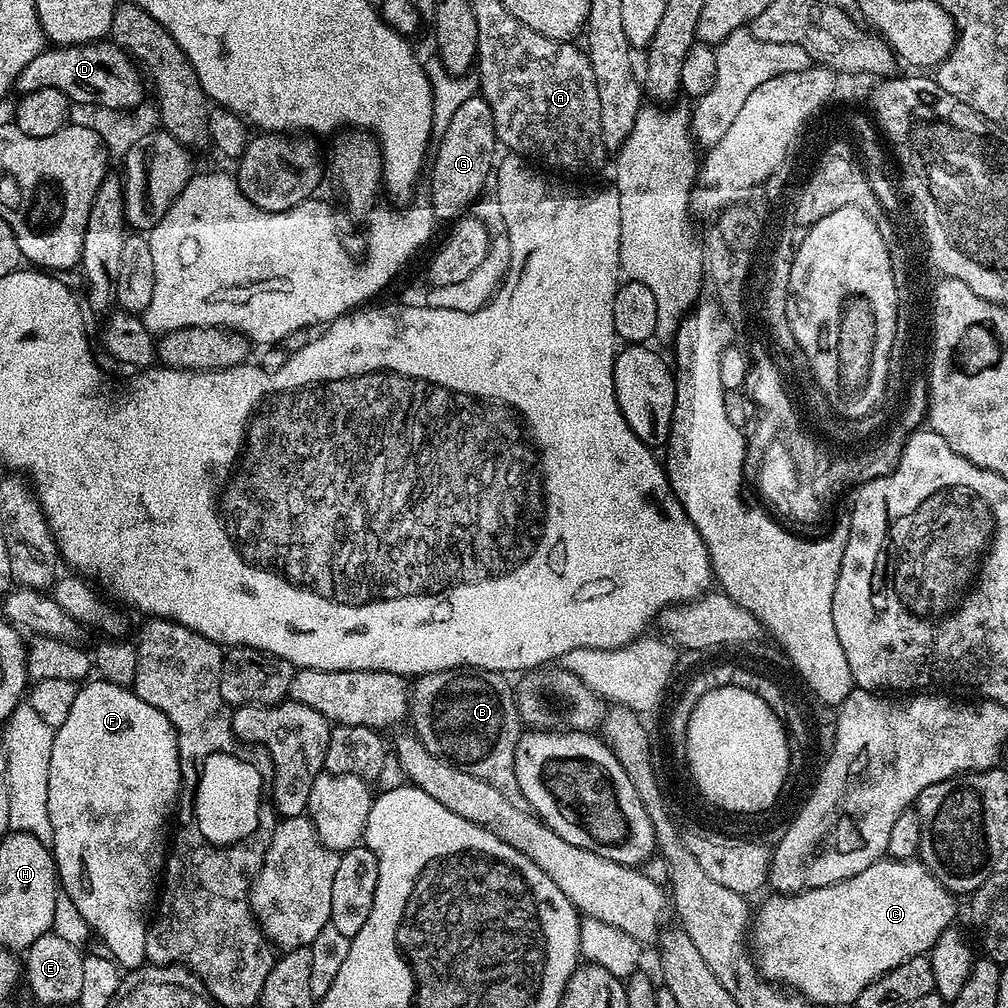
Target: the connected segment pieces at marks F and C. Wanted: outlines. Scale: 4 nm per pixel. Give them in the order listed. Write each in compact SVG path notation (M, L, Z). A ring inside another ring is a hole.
M92 678L78 687L77 697L71 703L70 712L60 728L55 729L55 733L54 750L50 750L50 798L46 798L46 806L50 806L52 827L50 847L52 858L56 861L59 887L63 895L70 897L74 906L78 906L82 918L86 918L86 922L92 928L95 939L110 948L112 960L121 969L143 968L146 964L146 934L154 905L158 900L158 889L162 884L162 873L166 863L166 841L170 836L170 821L180 799L180 755L176 731L170 718L166 718L162 710L150 706L150 702L142 702L142 698L138 698L131 687L101 678Z
M881 858L874 861L862 874L846 878L837 884L811 888L795 894L772 894L772 897L754 912L754 927L750 940L756 943L754 960L765 980L787 986L813 1005L855 1005L858 994L882 974L894 970L903 960L928 954L942 932L953 927L957 897L930 874L919 859L897 860Z

